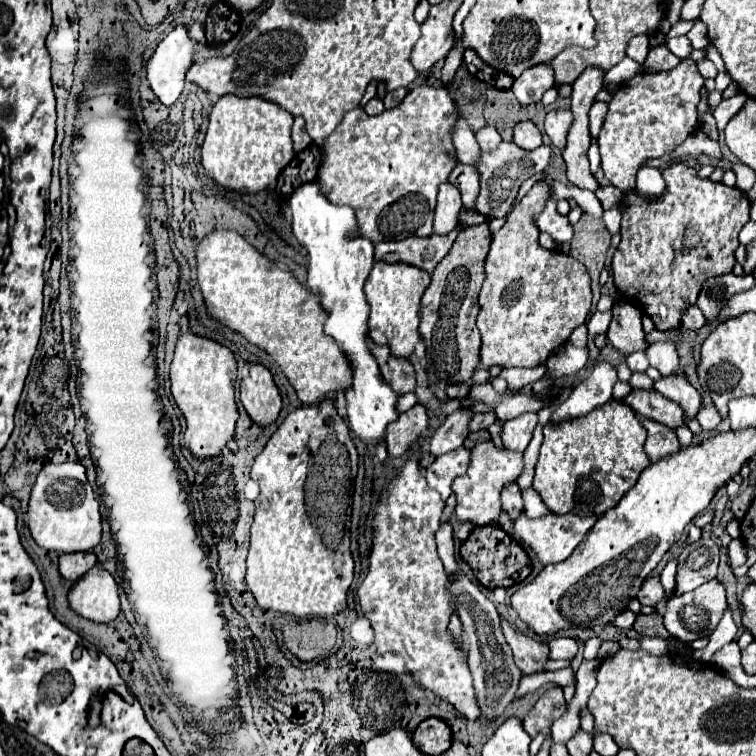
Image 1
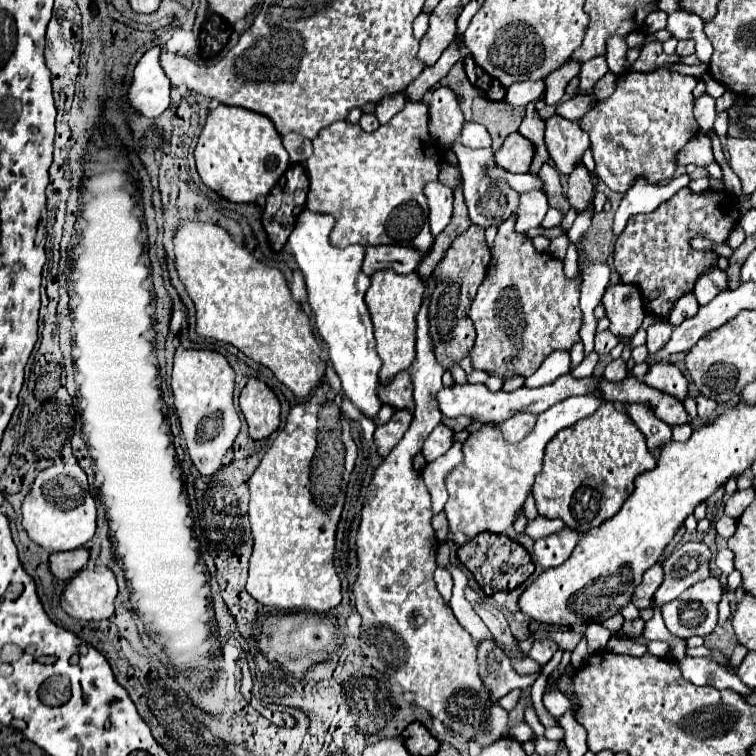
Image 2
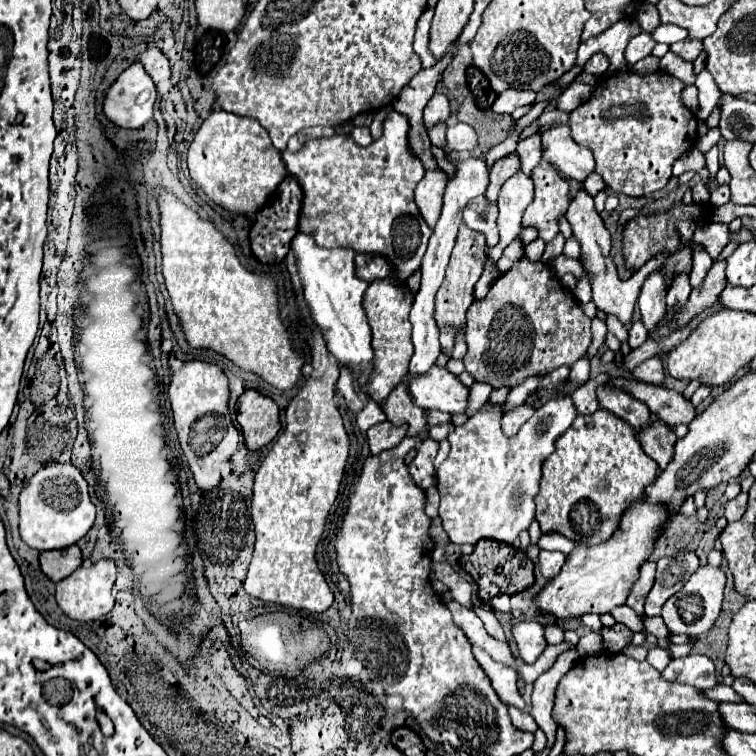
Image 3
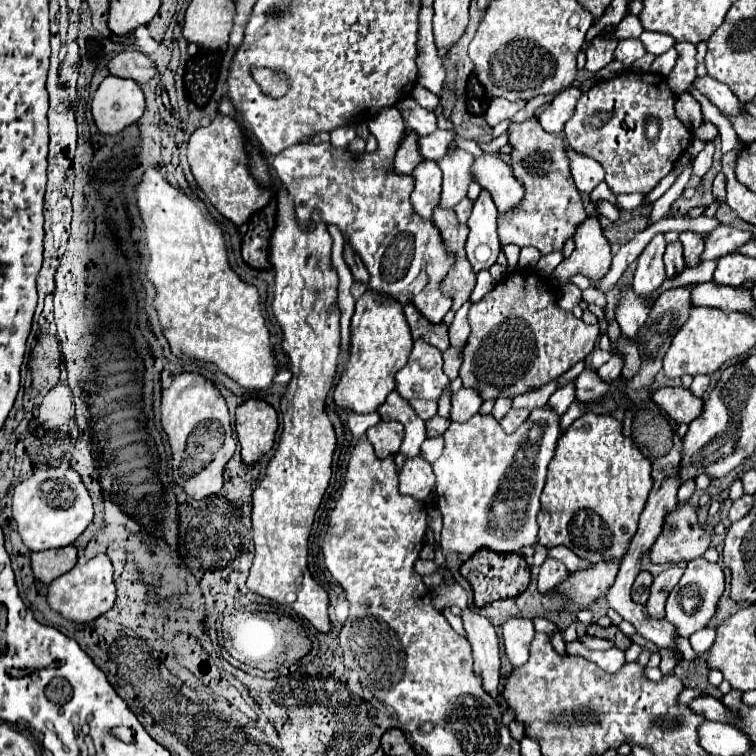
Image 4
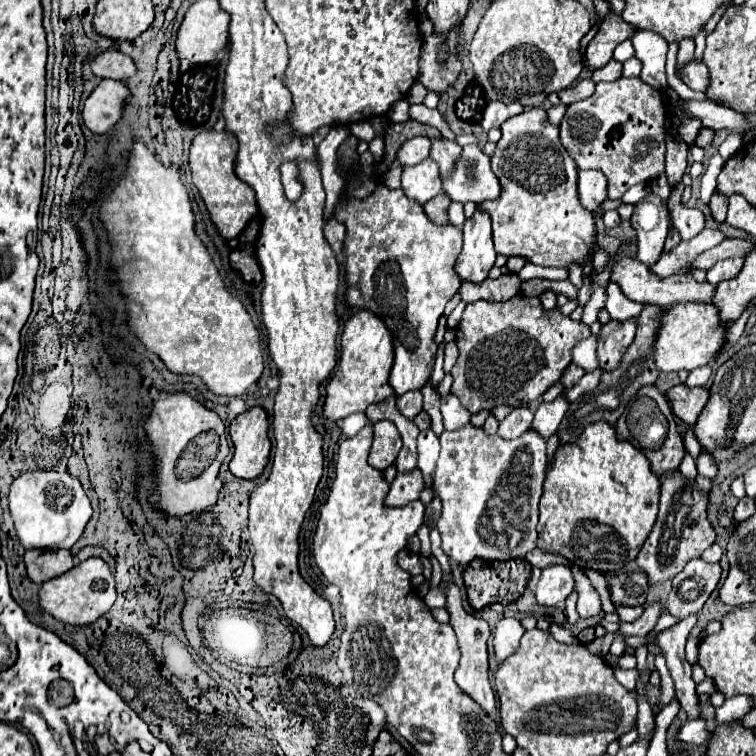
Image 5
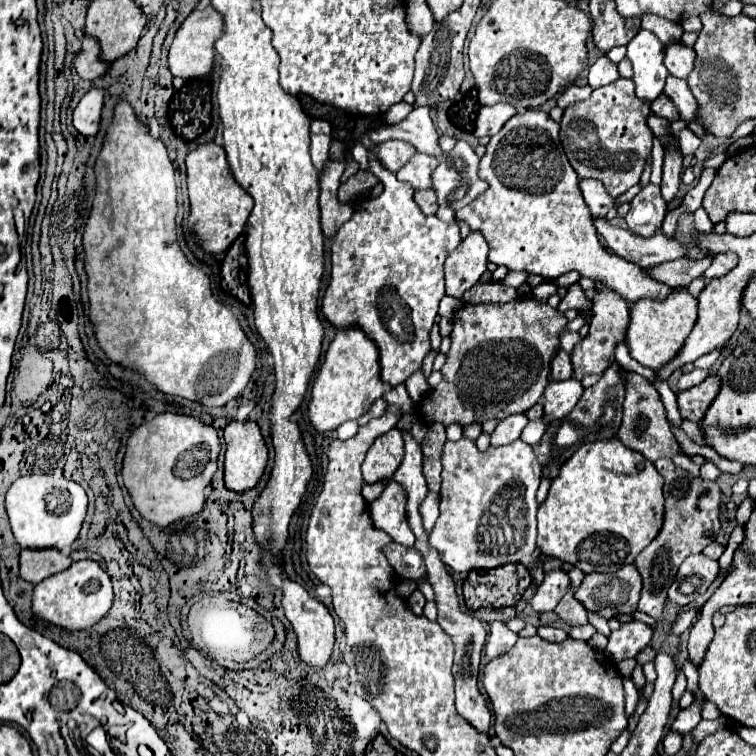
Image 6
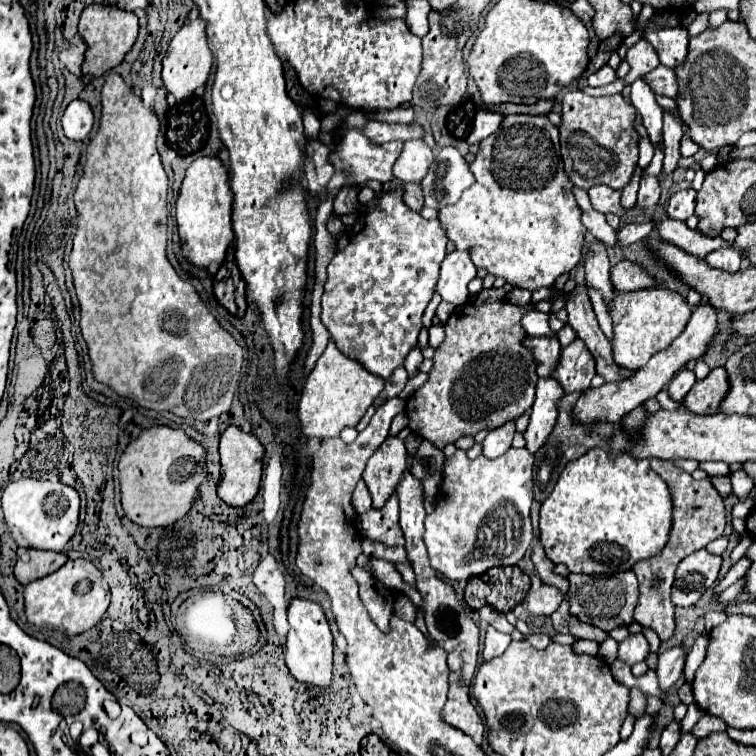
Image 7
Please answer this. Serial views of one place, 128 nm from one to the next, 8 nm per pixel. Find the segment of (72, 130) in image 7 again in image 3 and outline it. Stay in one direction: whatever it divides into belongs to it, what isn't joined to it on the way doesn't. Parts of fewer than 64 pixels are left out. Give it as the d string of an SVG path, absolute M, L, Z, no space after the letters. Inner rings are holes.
M140 64L128 66L108 88L102 102L104 116L120 128L142 128L152 120L156 86Z

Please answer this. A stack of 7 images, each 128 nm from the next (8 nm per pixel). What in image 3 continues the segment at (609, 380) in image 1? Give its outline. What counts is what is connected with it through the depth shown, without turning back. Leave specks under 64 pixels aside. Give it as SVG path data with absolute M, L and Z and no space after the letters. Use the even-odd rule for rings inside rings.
M554 396L544 406L536 408L534 416L520 428L518 436L512 438L508 438L502 432L498 412L480 410L476 416L468 418L466 424L456 426L454 432L448 434L450 454L436 472L438 492L440 492L440 518L450 542L474 546L478 540L490 538L496 542L512 544L522 530L528 530L534 520L534 498L538 494L542 464L550 456L556 438L570 428L574 418L576 418L576 408L572 404L572 398Z

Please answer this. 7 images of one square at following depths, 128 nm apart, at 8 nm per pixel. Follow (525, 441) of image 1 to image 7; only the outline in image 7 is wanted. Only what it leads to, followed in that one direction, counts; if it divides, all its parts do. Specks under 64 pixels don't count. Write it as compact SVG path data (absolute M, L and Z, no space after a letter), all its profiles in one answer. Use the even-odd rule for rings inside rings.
M508 422L508 424L502 424L500 428L496 430L490 430L488 436L484 438L482 442L482 454L486 458L496 458L500 454L504 454L510 444L512 444L512 438L516 434L516 428L514 428L514 422Z

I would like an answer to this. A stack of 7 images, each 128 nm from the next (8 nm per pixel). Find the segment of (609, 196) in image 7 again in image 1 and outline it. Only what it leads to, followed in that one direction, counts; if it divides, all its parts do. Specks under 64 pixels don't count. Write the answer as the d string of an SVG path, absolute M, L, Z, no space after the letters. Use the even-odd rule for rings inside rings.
M558 108L558 110L550 110L550 112L546 114L544 130L546 130L546 134L550 136L550 142L552 142L556 148L564 150L564 146L566 146L566 136L568 136L568 130L570 130L572 122L574 122L574 116L572 116L570 110L560 110L560 108Z

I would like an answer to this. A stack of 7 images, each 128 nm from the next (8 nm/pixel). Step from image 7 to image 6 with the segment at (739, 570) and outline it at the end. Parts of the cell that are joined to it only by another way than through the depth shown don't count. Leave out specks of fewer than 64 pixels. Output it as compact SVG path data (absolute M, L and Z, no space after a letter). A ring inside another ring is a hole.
M694 607L682 613L673 624L670 635L680 635L688 630L694 623L697 614L701 611L701 607Z

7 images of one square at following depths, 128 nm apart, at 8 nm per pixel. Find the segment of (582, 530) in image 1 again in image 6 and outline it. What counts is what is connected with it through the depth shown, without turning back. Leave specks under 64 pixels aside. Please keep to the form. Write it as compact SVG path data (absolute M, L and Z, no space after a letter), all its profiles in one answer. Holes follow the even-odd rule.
M554 570L554 572L546 574L544 582L536 590L536 596L532 598L532 608L536 612L552 612L556 608L556 604L560 602L560 598L566 594L568 582L570 580L564 570Z

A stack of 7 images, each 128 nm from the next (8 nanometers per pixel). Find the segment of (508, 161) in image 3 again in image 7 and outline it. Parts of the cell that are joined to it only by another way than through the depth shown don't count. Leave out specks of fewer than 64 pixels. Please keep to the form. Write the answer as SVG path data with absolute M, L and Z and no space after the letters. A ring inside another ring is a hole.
M452 252L444 258L436 292L442 300L462 306L468 302L468 282L476 276L476 266L470 260L470 252Z

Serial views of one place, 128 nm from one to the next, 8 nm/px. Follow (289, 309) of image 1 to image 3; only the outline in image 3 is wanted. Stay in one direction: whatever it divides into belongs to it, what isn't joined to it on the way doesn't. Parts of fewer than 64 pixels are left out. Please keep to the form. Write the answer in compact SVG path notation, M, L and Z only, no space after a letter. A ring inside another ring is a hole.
M162 186L152 188L152 198L158 200L160 208L160 246L162 246L162 276L166 290L172 300L174 314L178 316L180 328L190 348L214 350L228 358L244 372L254 372L264 382L274 388L288 390L298 384L302 376L304 358L294 350L288 330L278 314L278 290L276 282L270 274L254 274L248 272L236 252L234 246L214 228L212 222L200 218L194 210L184 206L174 194L166 192Z

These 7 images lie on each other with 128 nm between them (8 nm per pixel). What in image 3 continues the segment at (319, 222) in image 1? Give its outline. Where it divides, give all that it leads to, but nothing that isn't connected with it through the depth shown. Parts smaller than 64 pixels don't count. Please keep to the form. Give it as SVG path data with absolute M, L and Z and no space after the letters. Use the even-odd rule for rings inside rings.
M302 232L294 236L290 252L296 258L306 304L310 306L316 326L320 326L320 330L324 332L328 350L338 358L340 364L348 364L354 374L372 370L374 352L370 346L370 326L362 308L362 296L368 284L364 280L358 280L354 274L356 252L352 252L350 248L324 250L316 246L312 236Z

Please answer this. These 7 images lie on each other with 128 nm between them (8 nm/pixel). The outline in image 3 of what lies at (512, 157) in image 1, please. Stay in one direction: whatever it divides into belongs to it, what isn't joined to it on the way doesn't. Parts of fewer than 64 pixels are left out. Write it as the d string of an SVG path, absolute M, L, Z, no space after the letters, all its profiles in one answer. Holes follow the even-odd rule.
M436 124L436 128L428 128L428 136L430 136L430 142L438 148L442 148L442 142L444 142L444 132L446 132L446 126L444 124ZM484 196L472 198L470 206L464 208L464 224L472 230L478 230L486 236L488 248L494 248L498 244L498 208L496 204L488 204Z

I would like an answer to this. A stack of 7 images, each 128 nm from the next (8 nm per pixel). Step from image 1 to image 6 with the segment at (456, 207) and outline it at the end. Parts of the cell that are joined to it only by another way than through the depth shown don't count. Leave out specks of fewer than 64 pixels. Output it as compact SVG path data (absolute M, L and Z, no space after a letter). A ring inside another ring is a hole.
M416 152L412 156L412 160L408 160L408 164L404 164L396 176L398 180L402 182L408 182L414 190L422 190L422 188L432 188L432 180L430 180L430 174L432 170L436 168L438 160L428 156L428 154L420 154Z

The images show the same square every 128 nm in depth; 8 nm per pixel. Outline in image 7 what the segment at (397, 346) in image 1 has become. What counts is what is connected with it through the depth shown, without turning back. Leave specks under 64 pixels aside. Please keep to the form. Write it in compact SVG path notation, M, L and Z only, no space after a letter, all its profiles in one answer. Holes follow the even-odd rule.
M330 340L322 356L318 358L314 370L306 378L304 390L298 402L298 420L300 430L308 438L336 438L344 428L356 426L374 398L384 390L384 380L370 374L358 362L344 356L336 344Z

